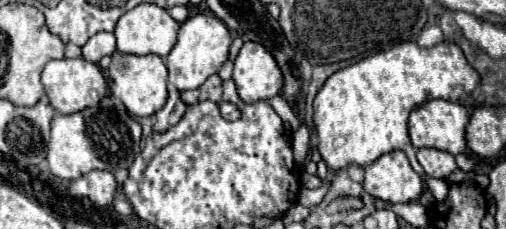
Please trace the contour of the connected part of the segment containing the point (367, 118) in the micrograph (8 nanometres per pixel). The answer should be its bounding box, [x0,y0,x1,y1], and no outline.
[314,42,480,200]

